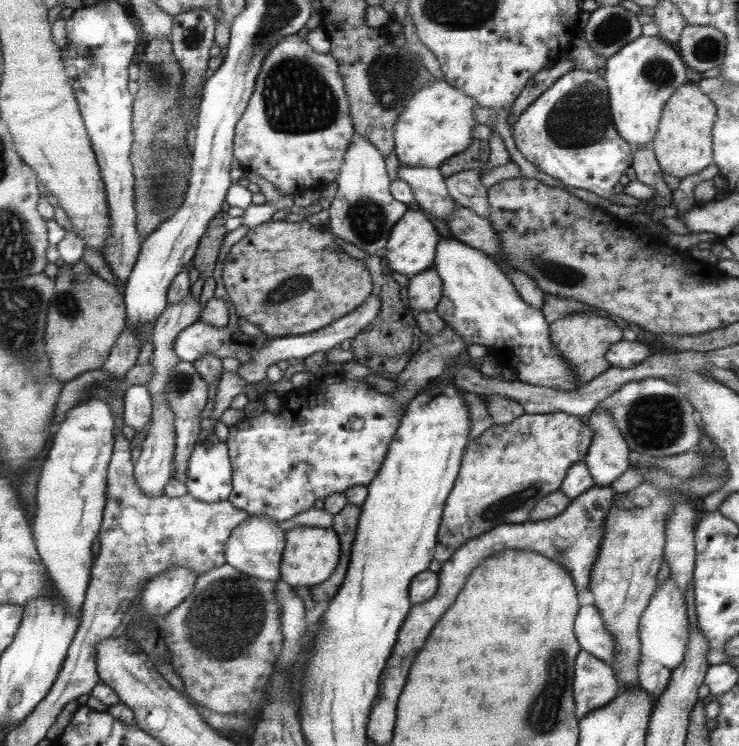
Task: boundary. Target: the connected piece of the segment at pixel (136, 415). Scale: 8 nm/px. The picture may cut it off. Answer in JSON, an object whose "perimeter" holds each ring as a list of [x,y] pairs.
{"perimeter":[[[131,385],[123,393],[123,424],[140,432],[151,414],[151,397],[145,385]]]}

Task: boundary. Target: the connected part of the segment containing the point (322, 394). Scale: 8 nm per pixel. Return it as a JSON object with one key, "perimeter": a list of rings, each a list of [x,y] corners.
{"perimeter":[[[340,376],[338,382],[327,384],[315,380],[311,386],[304,388],[293,388],[285,394],[279,396],[280,409],[275,413],[264,411],[261,415],[253,417],[243,417],[240,422],[231,425],[228,428],[226,446],[229,449],[230,465],[233,469],[233,490],[230,491],[229,501],[235,508],[243,509],[253,516],[267,516],[271,520],[281,522],[281,520],[289,520],[295,514],[303,512],[313,507],[317,500],[323,500],[325,496],[335,494],[335,492],[344,492],[349,487],[364,486],[367,487],[371,480],[375,479],[375,475],[381,470],[383,459],[389,450],[389,444],[393,442],[395,431],[398,430],[399,423],[406,412],[405,405],[393,405],[391,396],[379,393],[375,388],[360,378],[343,379]]]}

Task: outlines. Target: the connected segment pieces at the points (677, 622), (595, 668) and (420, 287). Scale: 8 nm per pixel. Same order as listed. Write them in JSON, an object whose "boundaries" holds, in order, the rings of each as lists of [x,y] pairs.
{"boundaries":[[[[671,578],[663,581],[655,594],[651,596],[641,618],[638,620],[638,639],[641,641],[641,656],[663,665],[671,671],[683,661],[687,641],[689,641],[689,625],[685,614],[683,592],[675,586]]],[[[579,651],[574,660],[573,696],[578,721],[617,696],[614,669],[591,653]]],[[[429,268],[409,279],[406,292],[408,308],[414,315],[431,312],[442,296],[442,280],[435,268]]]]}

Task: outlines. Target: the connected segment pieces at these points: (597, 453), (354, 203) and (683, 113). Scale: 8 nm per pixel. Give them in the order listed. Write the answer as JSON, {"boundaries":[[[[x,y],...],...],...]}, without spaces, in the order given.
{"boundaries":[[[[591,412],[586,422],[594,434],[585,454],[585,466],[595,487],[610,487],[630,466],[626,440],[619,432],[614,417],[607,412]]],[[[354,133],[351,139],[351,146],[347,147],[346,158],[343,159],[342,168],[339,171],[339,178],[335,180],[337,190],[328,207],[328,230],[337,238],[349,243],[365,254],[376,254],[377,251],[384,250],[386,241],[390,237],[390,229],[394,227],[406,212],[409,206],[401,201],[394,200],[390,193],[390,181],[383,163],[383,155],[371,144],[366,137]]],[[[682,84],[669,102],[662,108],[658,122],[658,131],[650,147],[654,152],[662,174],[669,181],[678,181],[684,176],[699,174],[705,166],[714,162],[713,128],[717,118],[717,109],[710,97],[703,93],[698,84]]]]}

